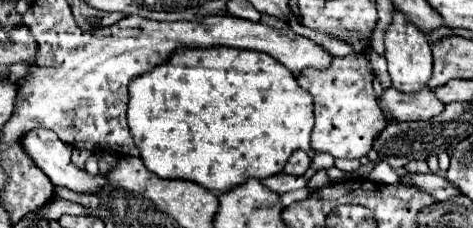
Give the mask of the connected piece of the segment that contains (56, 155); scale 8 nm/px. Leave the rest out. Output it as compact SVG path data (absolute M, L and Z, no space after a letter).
M30 131L22 139L22 147L56 187L66 187L76 193L98 195L106 185L106 173L90 175L84 169L78 169L70 161L72 147L56 139L52 131Z

